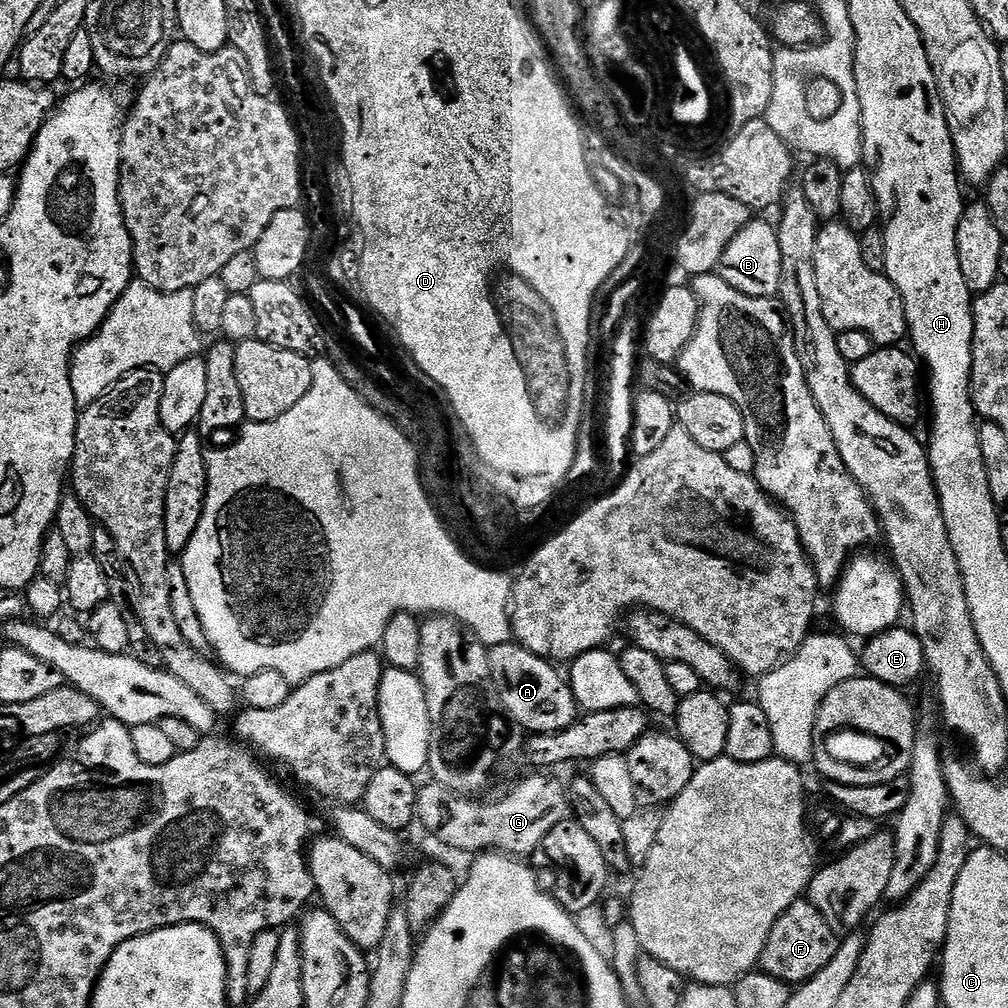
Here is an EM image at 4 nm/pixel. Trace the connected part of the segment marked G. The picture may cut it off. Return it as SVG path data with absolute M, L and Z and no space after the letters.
M532 774L525 780L520 780L505 796L497 800L484 800L488 798L469 798L461 796L443 788L435 782L421 787L416 793L416 814L418 824L421 824L432 836L437 836L448 848L457 848L460 852L472 852L471 854L483 854L485 852L498 852L507 854L513 858L529 858L540 852L540 843L558 826L558 822L569 819L568 794L565 785L559 784L552 774Z

